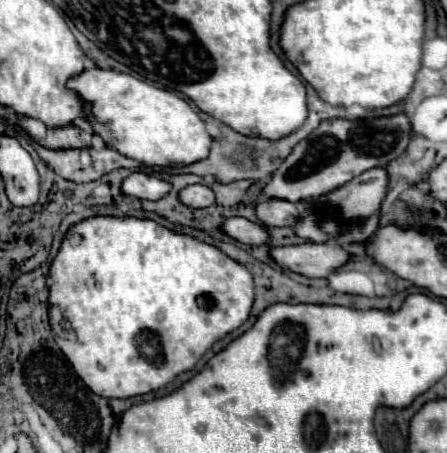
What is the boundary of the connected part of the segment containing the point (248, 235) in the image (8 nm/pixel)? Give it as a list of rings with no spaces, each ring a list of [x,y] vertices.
[[[232,217],[224,223],[224,231],[246,245],[266,245],[270,243],[270,235],[264,225],[252,223],[244,217]]]

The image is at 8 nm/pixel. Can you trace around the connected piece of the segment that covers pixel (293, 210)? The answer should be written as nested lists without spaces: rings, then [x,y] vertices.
[[[260,199],[256,215],[268,227],[290,227],[300,219],[300,205],[286,199]]]

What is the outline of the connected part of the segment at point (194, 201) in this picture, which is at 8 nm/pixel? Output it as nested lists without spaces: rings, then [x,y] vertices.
[[[188,185],[186,189],[180,191],[180,199],[188,207],[210,207],[216,201],[214,191],[206,185]]]

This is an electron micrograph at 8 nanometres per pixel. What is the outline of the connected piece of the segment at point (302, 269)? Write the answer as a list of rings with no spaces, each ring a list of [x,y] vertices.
[[[334,239],[326,243],[304,243],[294,247],[276,247],[270,255],[284,267],[306,277],[328,277],[350,261],[350,253]]]

